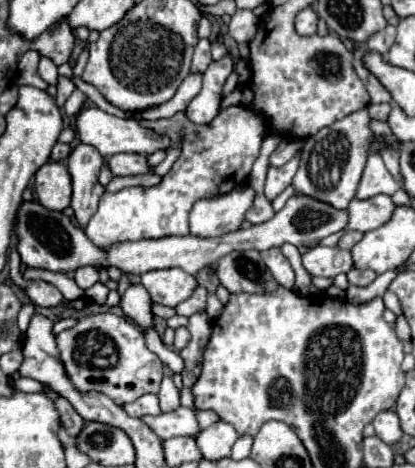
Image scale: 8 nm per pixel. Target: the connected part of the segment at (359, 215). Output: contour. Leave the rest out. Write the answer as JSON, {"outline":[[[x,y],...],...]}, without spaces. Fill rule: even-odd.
{"outline":[[[375,195],[371,199],[359,201],[353,199],[349,205],[349,225],[347,229],[357,229],[357,231],[371,231],[371,229],[379,229],[381,225],[385,225],[393,211],[395,211],[395,203],[389,195]]]}

